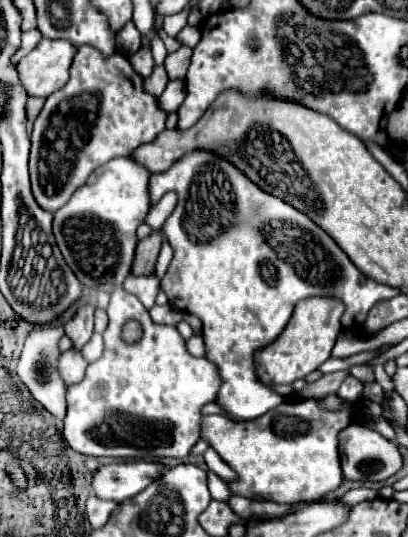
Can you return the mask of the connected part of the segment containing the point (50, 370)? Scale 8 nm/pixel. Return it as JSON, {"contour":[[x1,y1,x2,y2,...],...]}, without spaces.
{"contour":[[36,325,36,331,28,335,20,363,18,363,18,377,30,389,32,397,40,401,54,417,64,419,66,415,66,385,56,371,56,357,58,357,58,339,64,335,60,325]]}

